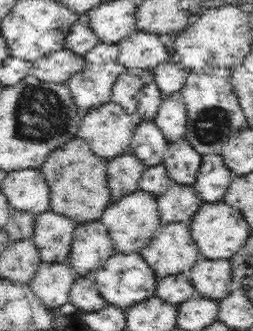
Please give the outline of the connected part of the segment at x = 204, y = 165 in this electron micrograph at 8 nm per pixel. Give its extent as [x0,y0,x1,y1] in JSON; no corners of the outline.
[194,154,232,203]

